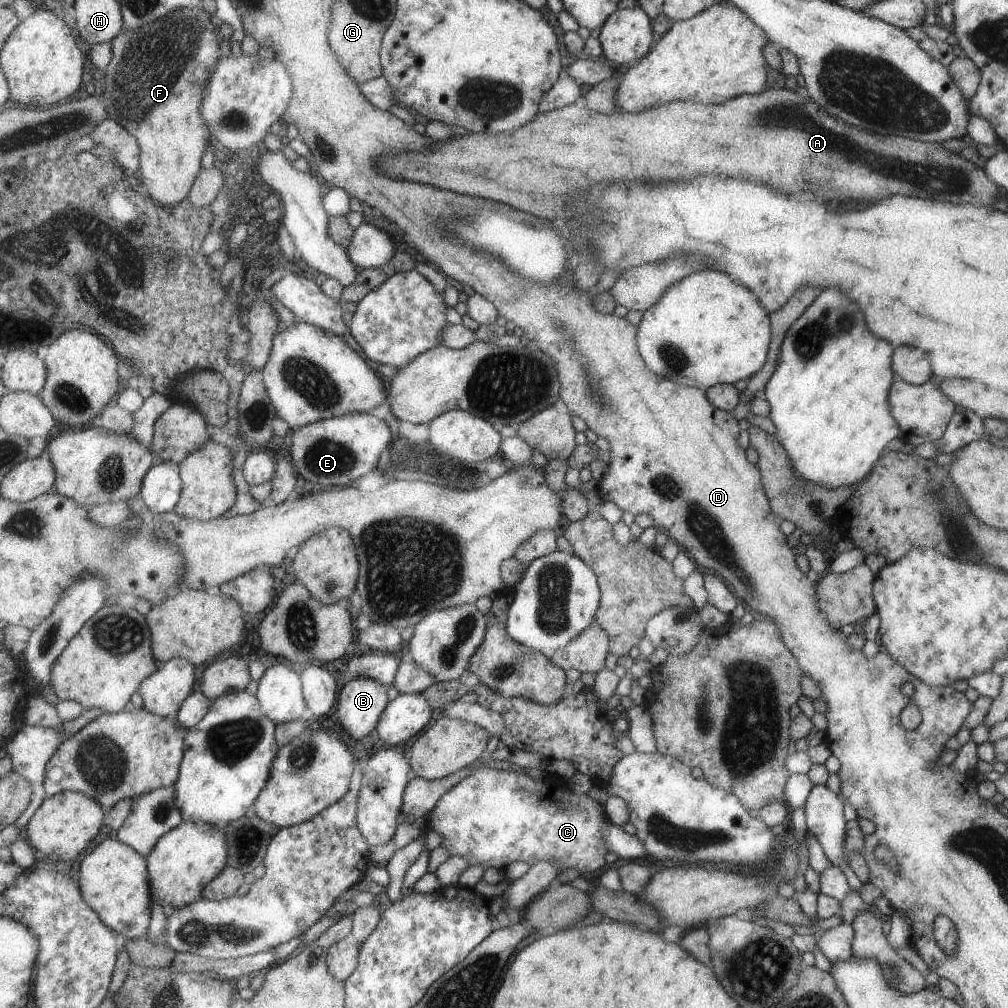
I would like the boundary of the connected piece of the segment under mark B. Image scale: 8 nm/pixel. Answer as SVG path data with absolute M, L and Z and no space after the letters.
M373 678L348 679L340 692L337 719L352 738L365 738L376 731L389 705L389 685Z

